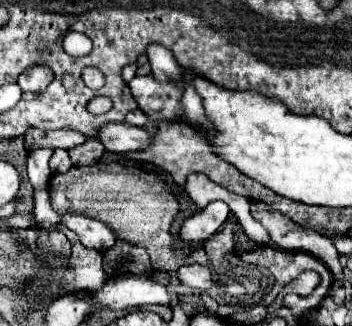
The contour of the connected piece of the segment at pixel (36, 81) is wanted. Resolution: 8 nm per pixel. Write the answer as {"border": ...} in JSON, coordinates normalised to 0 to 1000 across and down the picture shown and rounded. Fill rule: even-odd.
{"border":[[[97,199],[91,212],[74,212],[57,242],[51,261],[63,267],[63,279],[91,279],[91,285],[114,285],[125,279],[125,267],[136,267],[136,255],[153,242],[153,224],[131,206],[131,199]]]}

